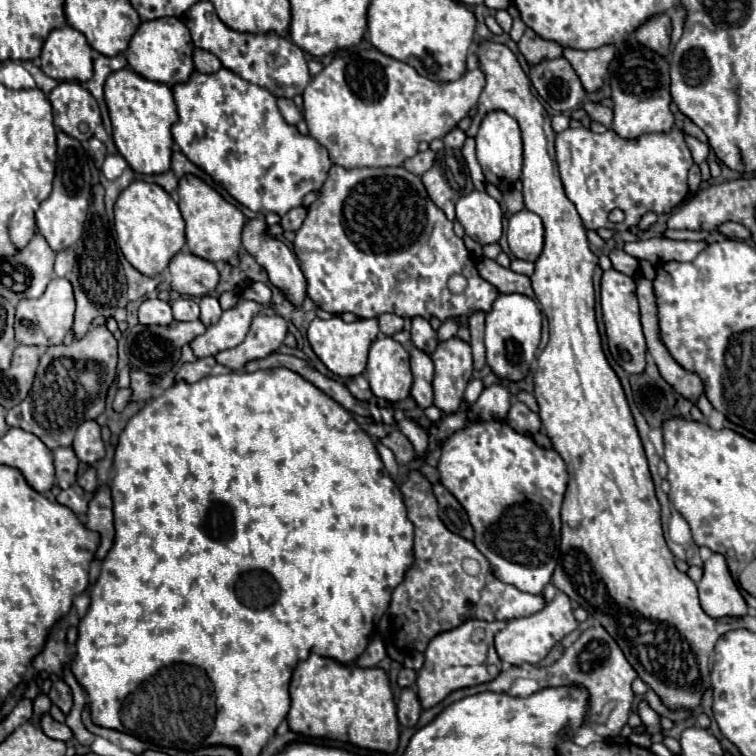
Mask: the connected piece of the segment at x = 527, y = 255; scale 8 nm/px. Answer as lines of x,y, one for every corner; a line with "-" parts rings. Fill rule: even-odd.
529,209
513,213
507,227
511,253
523,261
537,261
543,249
543,233
543,223
535,213
531,213

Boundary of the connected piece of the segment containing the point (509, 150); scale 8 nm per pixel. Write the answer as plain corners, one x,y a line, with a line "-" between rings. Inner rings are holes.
503,111
487,113
487,117
483,119
483,123
475,135
475,141
477,141
477,161
483,169
485,181
495,185
501,191
513,189
513,185
519,181
521,169
523,169
523,141
521,141
519,123

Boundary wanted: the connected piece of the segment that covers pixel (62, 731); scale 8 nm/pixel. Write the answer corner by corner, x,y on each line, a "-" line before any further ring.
45,715
45,717
41,719
41,729
43,729
43,733
45,733
47,737
51,737
51,739
59,739
59,741
63,741
63,743
75,739
73,733
71,733
71,729
69,729
67,725
53,721
49,715

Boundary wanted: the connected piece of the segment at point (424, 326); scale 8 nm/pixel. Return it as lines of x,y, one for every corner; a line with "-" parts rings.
415,317
409,323
409,329
411,329
411,341
413,341
413,345
419,351
423,351
423,353
433,355
433,351
439,345
439,339
437,339
435,329
429,325
429,321
425,321
423,317

